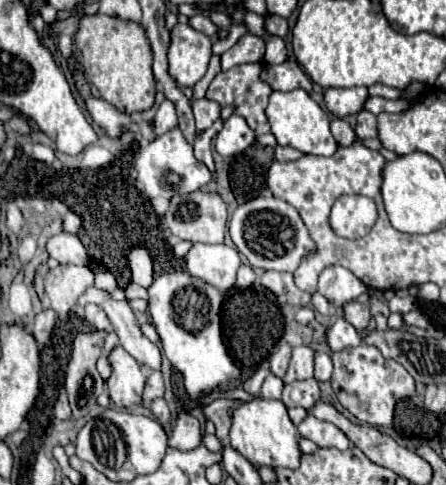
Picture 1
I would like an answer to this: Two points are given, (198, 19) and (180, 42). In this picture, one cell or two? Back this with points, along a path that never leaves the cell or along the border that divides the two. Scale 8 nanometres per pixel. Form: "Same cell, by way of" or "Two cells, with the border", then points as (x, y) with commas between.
Two cells, with the border (187, 24), (191, 26), (193, 30), (198, 30), (199, 32), (202, 32), (203, 34), (209, 36), (209, 38), (212, 38), (212, 41)

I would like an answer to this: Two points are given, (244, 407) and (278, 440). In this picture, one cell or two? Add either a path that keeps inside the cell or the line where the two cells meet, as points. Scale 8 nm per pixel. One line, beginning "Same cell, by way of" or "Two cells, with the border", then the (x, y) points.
Same cell, by way of (250, 415), (275, 432)

